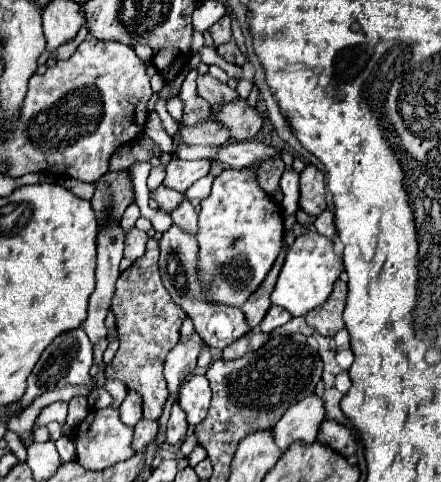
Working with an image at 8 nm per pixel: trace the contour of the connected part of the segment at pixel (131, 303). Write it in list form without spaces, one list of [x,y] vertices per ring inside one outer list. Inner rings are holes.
[[[149,238],[147,252],[141,260],[137,260],[131,268],[121,272],[119,284],[111,302],[111,310],[117,320],[119,332],[119,350],[113,362],[105,368],[107,378],[117,378],[125,382],[129,390],[137,390],[143,396],[143,418],[145,420],[159,420],[163,414],[165,400],[169,396],[165,378],[163,378],[163,360],[167,352],[179,340],[179,328],[185,320],[183,308],[175,304],[161,284],[159,276],[159,244],[155,238]]]

